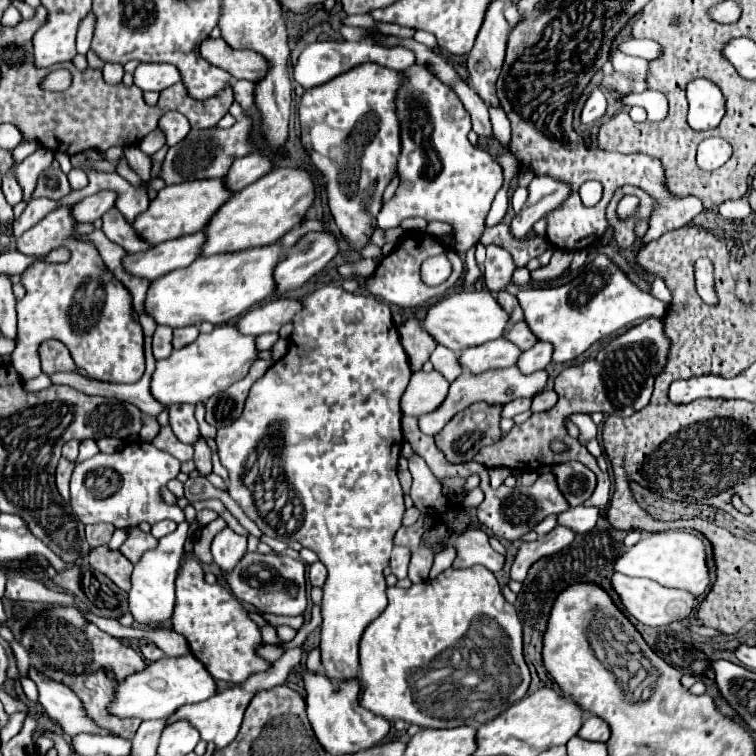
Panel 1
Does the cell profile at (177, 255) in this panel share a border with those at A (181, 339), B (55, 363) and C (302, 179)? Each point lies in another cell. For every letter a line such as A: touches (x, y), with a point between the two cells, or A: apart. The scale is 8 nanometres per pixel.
A: apart
B: apart
C: touches (204, 242)

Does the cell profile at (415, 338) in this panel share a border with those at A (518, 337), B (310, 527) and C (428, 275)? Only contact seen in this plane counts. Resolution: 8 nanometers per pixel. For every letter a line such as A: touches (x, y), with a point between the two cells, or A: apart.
A: apart
B: touches (404, 349)
C: apart

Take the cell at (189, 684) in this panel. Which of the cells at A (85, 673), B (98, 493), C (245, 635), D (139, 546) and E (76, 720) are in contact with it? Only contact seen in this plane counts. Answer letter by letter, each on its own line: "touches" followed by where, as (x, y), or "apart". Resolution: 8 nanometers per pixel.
A: touches (115, 693)
B: apart
C: touches (204, 665)
D: apart
E: apart

